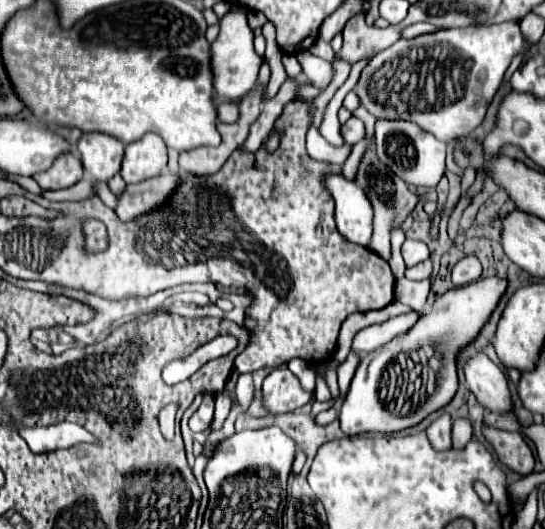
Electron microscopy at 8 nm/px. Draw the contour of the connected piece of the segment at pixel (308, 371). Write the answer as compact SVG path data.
M292 359L288 363L288 369L298 377L300 385L304 391L314 391L316 387L316 371L314 371L314 365L312 363L306 363L306 361L300 361L300 359Z

